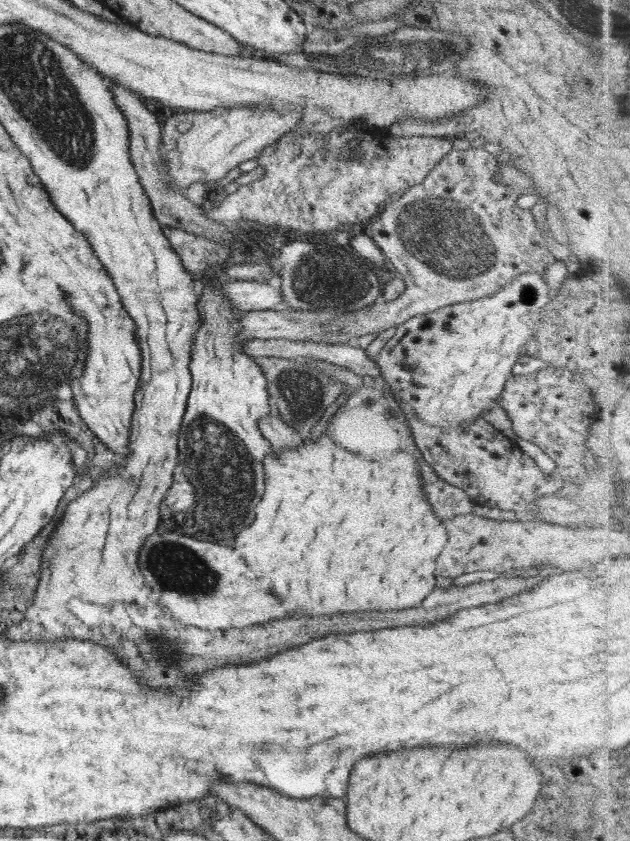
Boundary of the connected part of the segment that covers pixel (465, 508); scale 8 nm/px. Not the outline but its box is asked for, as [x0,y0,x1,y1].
[420,460,476,519]

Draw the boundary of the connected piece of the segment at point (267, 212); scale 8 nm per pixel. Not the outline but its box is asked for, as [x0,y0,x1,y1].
[204,126,453,234]

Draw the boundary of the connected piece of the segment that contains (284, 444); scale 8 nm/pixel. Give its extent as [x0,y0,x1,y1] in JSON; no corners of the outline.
[259,403,300,450]

